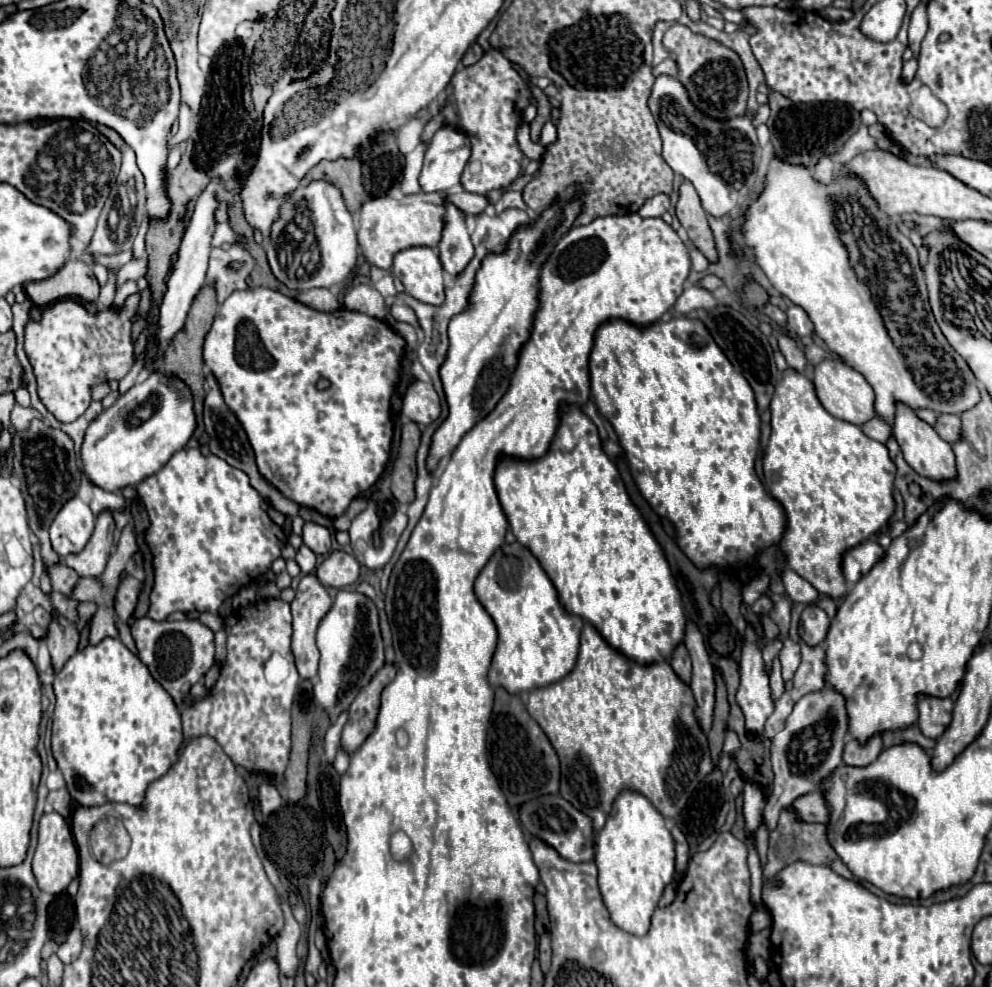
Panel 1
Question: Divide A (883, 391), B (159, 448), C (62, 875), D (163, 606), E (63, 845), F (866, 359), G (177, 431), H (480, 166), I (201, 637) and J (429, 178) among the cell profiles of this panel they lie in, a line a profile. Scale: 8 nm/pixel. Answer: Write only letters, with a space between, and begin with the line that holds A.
A F
B G
C E
D
H
I
J

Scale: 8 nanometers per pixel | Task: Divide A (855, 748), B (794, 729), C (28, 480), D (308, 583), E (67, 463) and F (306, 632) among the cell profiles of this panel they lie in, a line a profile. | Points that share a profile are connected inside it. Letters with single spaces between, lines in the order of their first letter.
A
B
C E
D F

